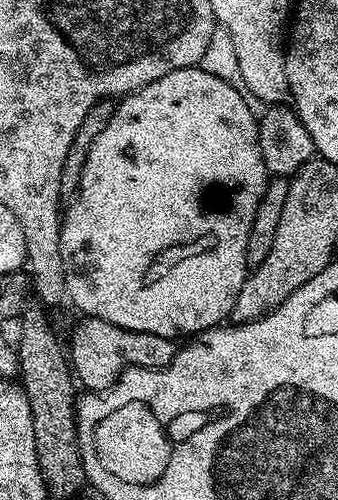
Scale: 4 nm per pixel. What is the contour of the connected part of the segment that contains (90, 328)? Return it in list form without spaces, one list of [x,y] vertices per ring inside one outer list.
[[[84,316],[72,332],[72,345],[66,351],[70,357],[72,371],[81,389],[88,392],[106,392],[116,385],[128,368],[165,368],[174,362],[176,340],[162,338],[162,334],[142,334],[138,330],[126,330],[106,322],[102,318]]]

